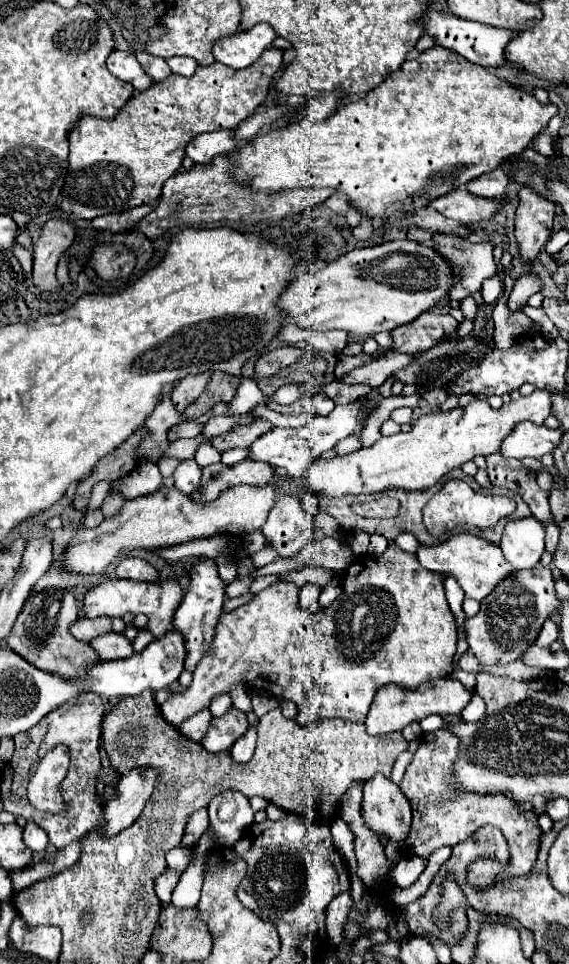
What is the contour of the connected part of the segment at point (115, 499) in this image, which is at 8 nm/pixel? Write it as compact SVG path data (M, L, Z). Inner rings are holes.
M117 493L113 497L105 497L105 501L101 505L101 511L103 511L105 517L115 517L121 511L123 503L125 503L125 497L121 493Z

